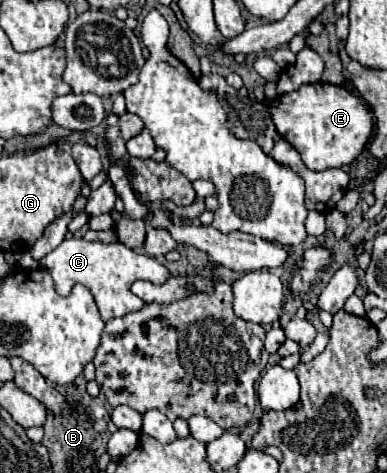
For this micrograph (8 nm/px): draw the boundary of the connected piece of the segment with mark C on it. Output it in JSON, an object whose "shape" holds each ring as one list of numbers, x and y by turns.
{"shape":[[64,238,60,246,56,246,48,256,40,260,40,266,52,276,54,288,60,296,68,296,76,284,86,286,92,292,104,322,112,320,114,316,126,316,128,312,140,310,144,306,144,302,130,292,132,282,164,282,168,278,168,270,156,258,138,254,120,242,102,244,86,242,84,238]]}

